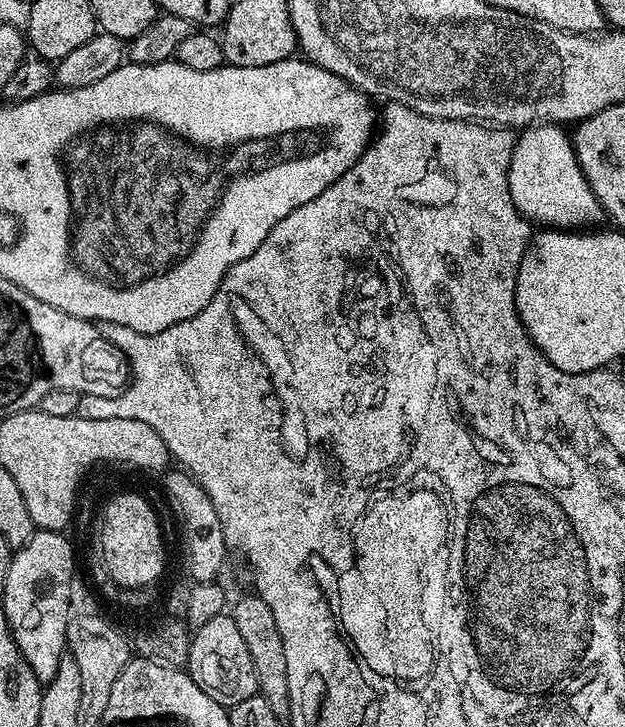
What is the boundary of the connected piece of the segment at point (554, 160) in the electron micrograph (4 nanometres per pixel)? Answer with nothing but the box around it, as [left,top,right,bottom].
[508,124,606,230]

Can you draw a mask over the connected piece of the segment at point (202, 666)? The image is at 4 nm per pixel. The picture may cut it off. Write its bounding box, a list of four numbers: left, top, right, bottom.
[186,615,259,710]

